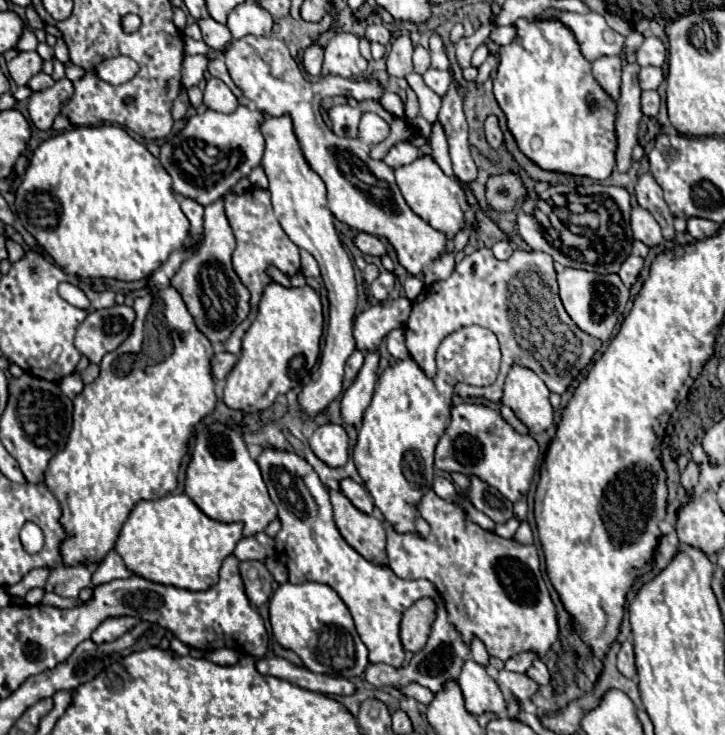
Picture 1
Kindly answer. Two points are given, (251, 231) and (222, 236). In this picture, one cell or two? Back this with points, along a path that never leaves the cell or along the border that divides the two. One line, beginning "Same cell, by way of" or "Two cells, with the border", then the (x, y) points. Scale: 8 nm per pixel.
Two cells, with the border (223, 199), (228, 222), (232, 227), (233, 233), (236, 235), (236, 249), (232, 254), (232, 264), (242, 284), (250, 291), (250, 312)

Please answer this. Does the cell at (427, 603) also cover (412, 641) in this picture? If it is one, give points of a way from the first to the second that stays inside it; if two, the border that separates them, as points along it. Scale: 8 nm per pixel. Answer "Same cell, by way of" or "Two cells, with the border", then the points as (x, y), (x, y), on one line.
Same cell, by way of (416, 638)

